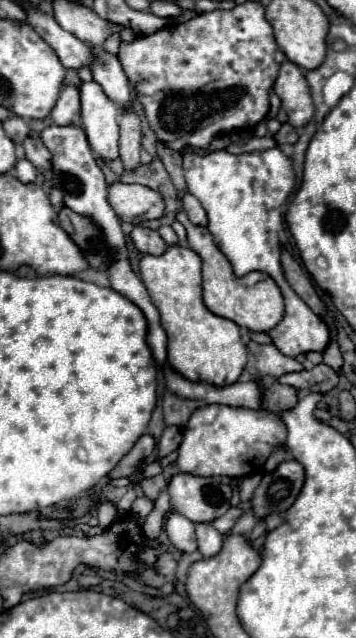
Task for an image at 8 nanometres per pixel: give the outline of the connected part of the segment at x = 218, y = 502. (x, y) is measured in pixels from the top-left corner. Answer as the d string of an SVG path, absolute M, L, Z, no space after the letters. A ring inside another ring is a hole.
M175 474L173 480L169 482L169 494L171 494L171 506L175 512L183 514L191 522L213 522L221 518L229 510L229 500L231 500L231 486L227 484L227 478L221 476L189 476L189 474Z

